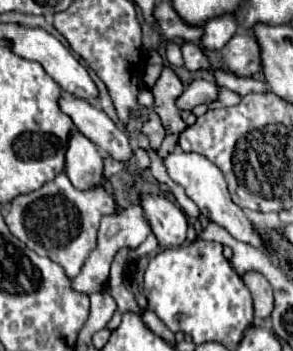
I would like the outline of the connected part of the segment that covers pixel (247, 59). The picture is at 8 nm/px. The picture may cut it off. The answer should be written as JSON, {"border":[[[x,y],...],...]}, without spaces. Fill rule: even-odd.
{"border":[[[237,33],[223,49],[227,69],[237,77],[251,77],[261,71],[261,49],[255,35]]]}

